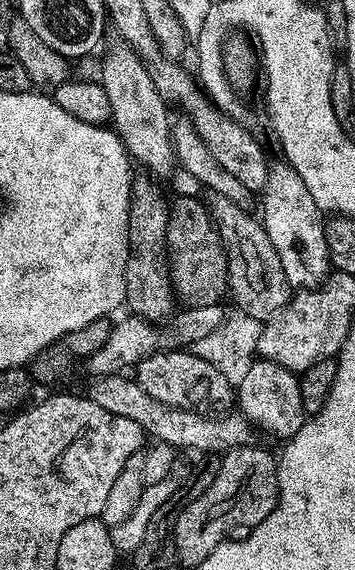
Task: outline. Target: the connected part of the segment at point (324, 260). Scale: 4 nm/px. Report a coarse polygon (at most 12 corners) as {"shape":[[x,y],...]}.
{"shape":[[289,163],[260,193],[262,228],[294,289],[331,274],[324,212]]}

